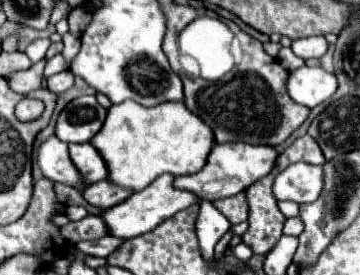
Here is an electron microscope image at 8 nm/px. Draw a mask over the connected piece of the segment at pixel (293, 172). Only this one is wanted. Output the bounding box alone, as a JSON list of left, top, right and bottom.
[272,163,324,205]

